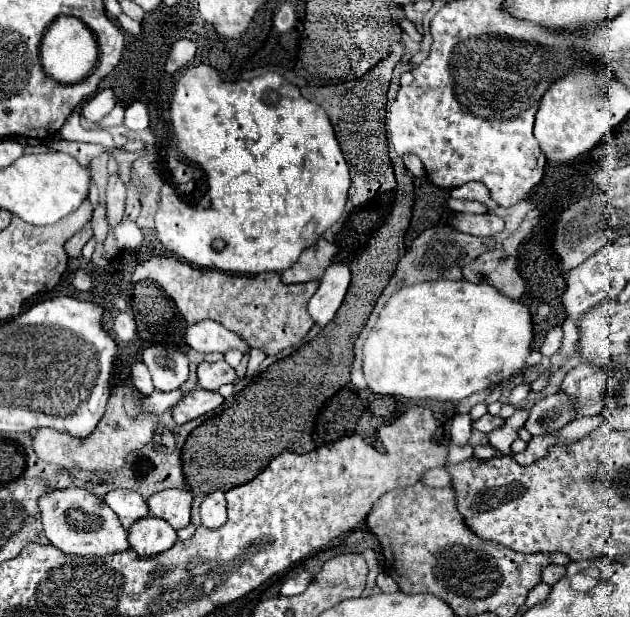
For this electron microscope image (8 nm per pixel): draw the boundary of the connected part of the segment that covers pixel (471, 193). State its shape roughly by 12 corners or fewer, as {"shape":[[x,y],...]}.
{"shape":[[469,182],[451,190],[453,198],[479,200],[489,210],[497,203],[481,182]]}

